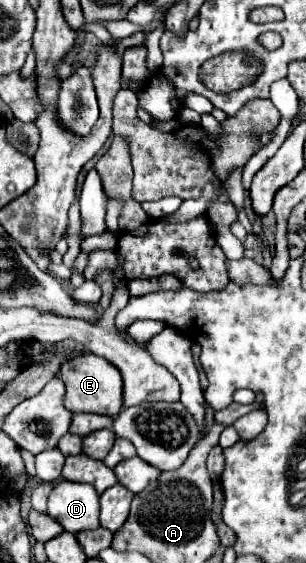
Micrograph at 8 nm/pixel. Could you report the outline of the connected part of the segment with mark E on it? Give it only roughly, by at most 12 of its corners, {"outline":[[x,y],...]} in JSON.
{"outline":[[85,352],[61,366],[71,412],[117,416],[123,380]]}

